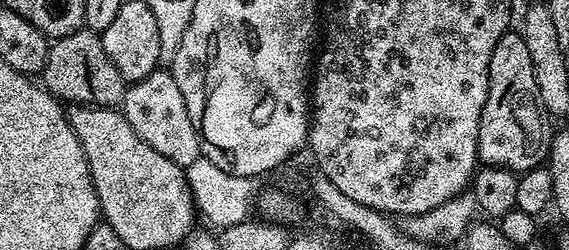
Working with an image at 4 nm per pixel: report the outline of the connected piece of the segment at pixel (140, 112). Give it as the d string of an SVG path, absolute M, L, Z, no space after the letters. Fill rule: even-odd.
M156 68L140 82L130 83L123 97L121 113L129 124L133 124L133 132L137 132L153 152L161 152L165 160L173 160L173 164L186 168L201 157L199 131L193 120L189 120L185 96L181 96L181 88L177 88L177 80L173 80L170 69Z

